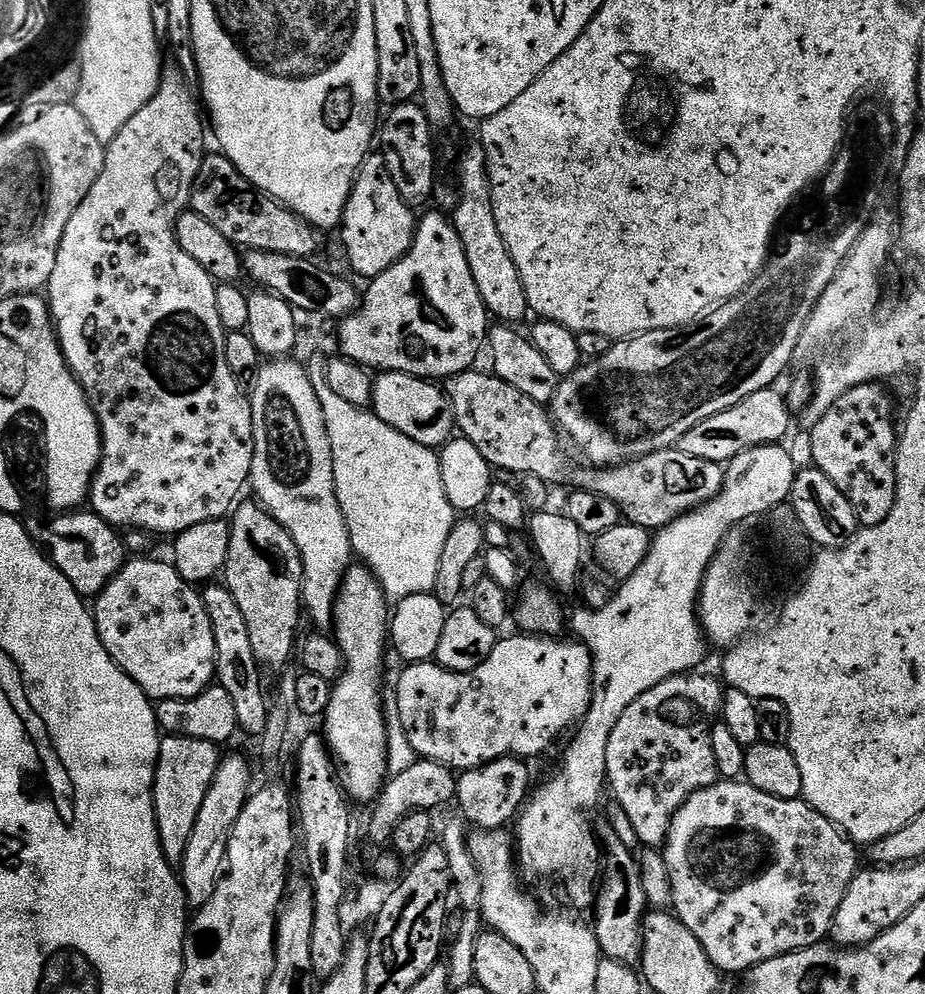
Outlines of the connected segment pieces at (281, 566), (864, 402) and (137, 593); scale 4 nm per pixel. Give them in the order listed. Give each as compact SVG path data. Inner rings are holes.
M243 502L235 505L234 511L230 516L230 554L224 563L222 580L226 587L230 590L230 594L234 594L234 602L238 602L238 610L242 610L242 618L246 618L246 630L250 632L250 646L254 648L254 658L258 661L261 669L268 668L284 668L288 664L288 659L293 659L294 653L298 648L298 635L296 631L300 628L300 616L302 620L302 593L304 590L304 567L302 566L302 558L298 546L294 546L294 538L290 538L290 534L285 528L274 519L259 502L251 502L252 504L243 504Z
M877 382L846 390L810 429L811 463L842 490L842 498L854 510L860 528L886 522L890 510L894 510L898 424L892 421L892 400L884 388Z
M148 558L129 559L120 573L112 577L112 581L95 597L94 615L100 641L102 646L106 646L110 658L114 658L118 667L153 701L194 698L216 679L214 632L203 595L193 585L187 584L171 563L144 559Z

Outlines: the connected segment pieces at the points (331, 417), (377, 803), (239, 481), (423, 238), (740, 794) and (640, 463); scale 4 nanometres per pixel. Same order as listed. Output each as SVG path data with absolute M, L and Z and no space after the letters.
M301 327L296 338L294 356L302 362L306 378L310 386L314 386L314 394L318 394L322 418L326 418L326 434L330 438L330 454L334 462L336 497L342 518L346 522L346 530L350 534L355 559L376 575L376 580L389 601L399 602L414 594L432 592L434 578L438 578L438 562L442 559L446 538L458 519L458 513L454 506L450 506L450 498L446 498L446 489L442 487L440 457L433 449L386 426L386 422L382 422L382 418L378 418L375 412L368 408L350 406L350 402L338 398L338 394L330 390L330 382L326 382L324 377L324 365L333 355L333 340L333 333L331 336L324 328Z
M423 758L415 761L409 768L404 768L396 777L385 783L380 790L380 795L376 797L371 805L372 817L368 820L368 836L376 844L387 845L394 834L394 826L407 816L409 812L432 812L440 808L443 804L452 804L456 799L457 773L448 768L445 764L439 764L433 760Z
M175 66L165 67L160 74L160 85L154 94L154 98L150 98L150 102L146 102L146 106L142 106L142 110L138 110L138 114L134 114L134 118L130 118L130 122L126 122L126 126L122 126L122 130L118 130L118 134L106 145L104 154L104 165L102 166L102 174L98 174L98 182L94 182L94 186L90 186L90 194L86 194L86 198L82 198L82 202L78 206L78 210L74 210L74 218L70 218L70 222L66 222L66 234L62 234L62 242L58 246L58 258L54 262L54 274L50 274L48 286L46 289L46 303L48 311L51 315L54 325L56 338L59 341L60 353L64 356L64 363L68 365L72 375L75 376L80 384L81 390L84 391L84 397L88 400L88 405L94 410L96 420L100 424L100 465L96 468L96 474L92 478L92 487L90 489L90 508L96 515L103 518L107 524L111 524L120 530L143 530L149 534L157 534L161 532L169 538L175 537L177 534L190 530L190 526L198 526L198 522L210 522L211 520L225 519L233 511L234 505L237 503L239 494L243 488L249 483L252 475L252 463L254 462L254 430L252 429L252 406L247 395L242 393L242 385L236 381L235 374L230 370L230 366L226 366L226 354L224 353L225 330L222 322L218 318L218 305L216 302L216 286L217 281L213 280L210 274L206 274L206 270L202 270L202 266L198 266L198 262L194 262L194 258L190 258L182 250L182 246L178 246L178 238L176 237L176 223L182 213L191 205L192 187L196 181L198 170L202 166L206 149L204 149L204 124L206 128L206 120L202 115L201 105L192 97L189 81L185 80L184 75L180 73L180 69Z
M428 212L419 217L416 240L410 250L390 270L371 277L368 289L363 289L362 303L351 316L339 321L338 352L365 370L401 372L429 382L447 382L452 376L469 371L485 351L490 327L490 313L478 294L478 285L466 262L462 238L458 238L451 219L440 212Z
M720 778L708 788L690 794L690 798L686 798L686 802L676 811L670 822L668 836L662 845L663 852L664 872L670 878L672 887L671 911L684 923L686 930L690 930L694 938L698 938L698 942L702 944L702 950L706 950L706 958L721 974L727 974L727 972L744 974L756 964L766 962L770 958L778 958L782 954L790 954L794 950L802 950L827 941L832 931L834 914L838 914L838 906L842 906L842 898L846 898L846 890L858 871L857 845L853 844L835 824L830 823L822 814L818 814L818 810L805 804L803 799L783 800L774 798L770 794L762 794L762 790L750 786L743 779Z
M678 450L655 452L637 460L628 460L625 464L587 467L573 474L575 487L610 498L627 523L649 530L665 528L679 516L701 508L724 488L724 468L721 465L706 462L706 458L690 458L690 454Z

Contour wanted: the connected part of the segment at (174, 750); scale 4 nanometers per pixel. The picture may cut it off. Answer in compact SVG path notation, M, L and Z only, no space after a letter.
M165 735L160 741L152 787L154 814L164 857L173 866L179 866L184 860L186 842L190 842L190 830L194 830L198 810L202 810L202 798L206 798L206 790L210 790L210 782L214 782L221 759L222 752L217 745L202 742L198 738Z

